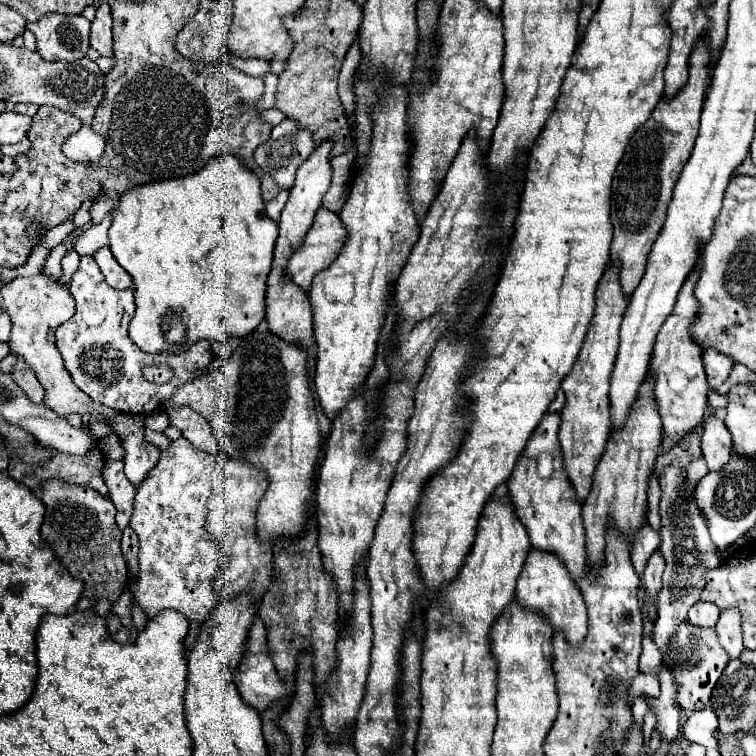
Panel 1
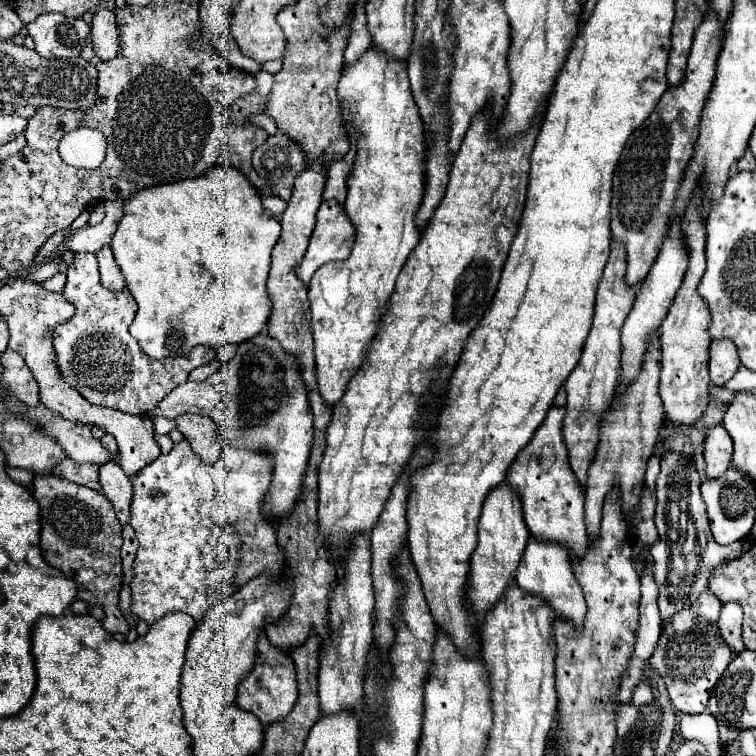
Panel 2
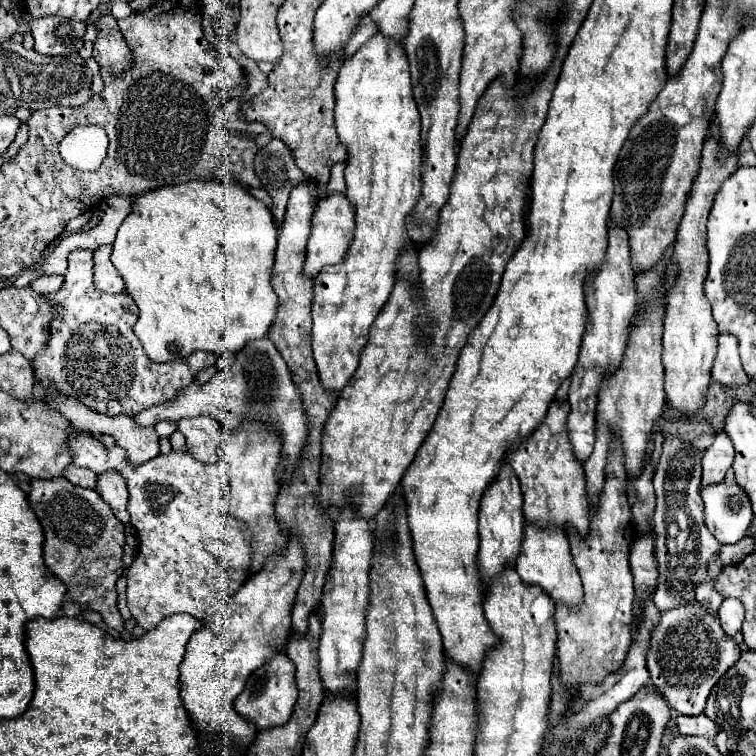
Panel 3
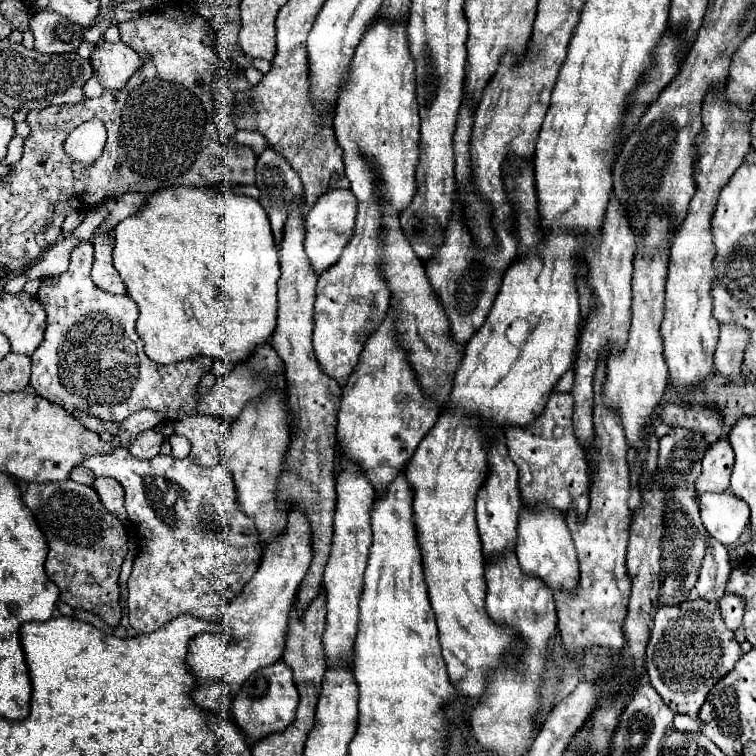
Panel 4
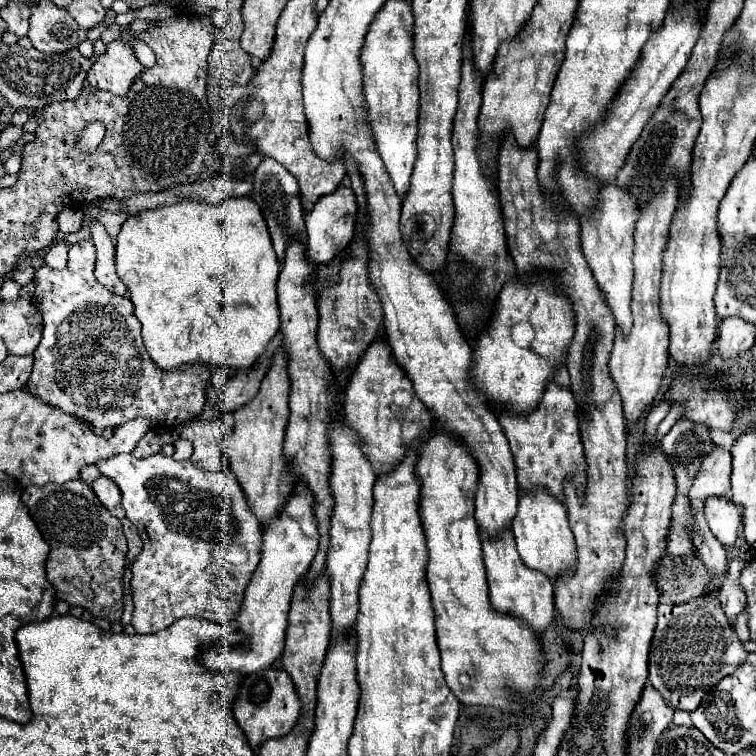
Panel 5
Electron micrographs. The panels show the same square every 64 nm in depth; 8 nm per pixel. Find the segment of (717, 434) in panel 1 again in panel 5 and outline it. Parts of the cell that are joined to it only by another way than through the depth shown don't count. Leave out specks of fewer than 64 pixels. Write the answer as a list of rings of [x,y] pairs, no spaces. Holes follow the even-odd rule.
[[[716,446],[714,452],[700,464],[700,470],[688,490],[688,500],[704,502],[710,496],[726,496],[730,490],[730,468],[730,452]]]

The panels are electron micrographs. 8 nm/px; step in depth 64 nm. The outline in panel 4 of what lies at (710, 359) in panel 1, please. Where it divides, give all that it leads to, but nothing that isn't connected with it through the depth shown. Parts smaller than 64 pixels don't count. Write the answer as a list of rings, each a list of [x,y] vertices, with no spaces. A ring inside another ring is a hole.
[[[720,324],[720,338],[714,352],[714,366],[722,376],[732,378],[736,384],[742,384],[742,356],[748,342],[748,330],[736,324]]]

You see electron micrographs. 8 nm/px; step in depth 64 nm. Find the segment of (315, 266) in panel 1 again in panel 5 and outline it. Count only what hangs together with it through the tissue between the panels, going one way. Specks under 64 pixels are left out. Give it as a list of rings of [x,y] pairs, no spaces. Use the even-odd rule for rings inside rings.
[[[338,186],[336,192],[320,198],[316,206],[312,208],[310,214],[304,216],[306,222],[306,236],[308,236],[308,256],[312,262],[318,264],[328,264],[338,256],[340,250],[344,250],[352,238],[354,238],[354,226],[356,226],[356,214],[358,214],[358,204],[352,188]]]

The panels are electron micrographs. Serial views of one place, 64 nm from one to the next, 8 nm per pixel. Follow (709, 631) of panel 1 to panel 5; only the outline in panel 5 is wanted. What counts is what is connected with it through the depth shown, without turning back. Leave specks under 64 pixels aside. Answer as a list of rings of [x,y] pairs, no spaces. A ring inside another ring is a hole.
[[[714,594],[696,598],[688,604],[658,606],[658,626],[650,646],[650,684],[664,696],[672,708],[692,712],[704,694],[722,678],[730,676],[746,662],[748,652],[738,640]]]

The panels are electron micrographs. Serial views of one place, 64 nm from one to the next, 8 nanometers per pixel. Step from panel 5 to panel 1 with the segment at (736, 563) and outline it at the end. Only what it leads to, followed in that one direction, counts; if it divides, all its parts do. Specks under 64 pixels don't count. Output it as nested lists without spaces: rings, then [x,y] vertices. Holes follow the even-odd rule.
[[[726,608],[720,614],[720,620],[716,624],[716,632],[720,636],[720,644],[730,654],[730,658],[736,658],[742,650],[742,630],[740,630],[740,610],[738,608]]]

